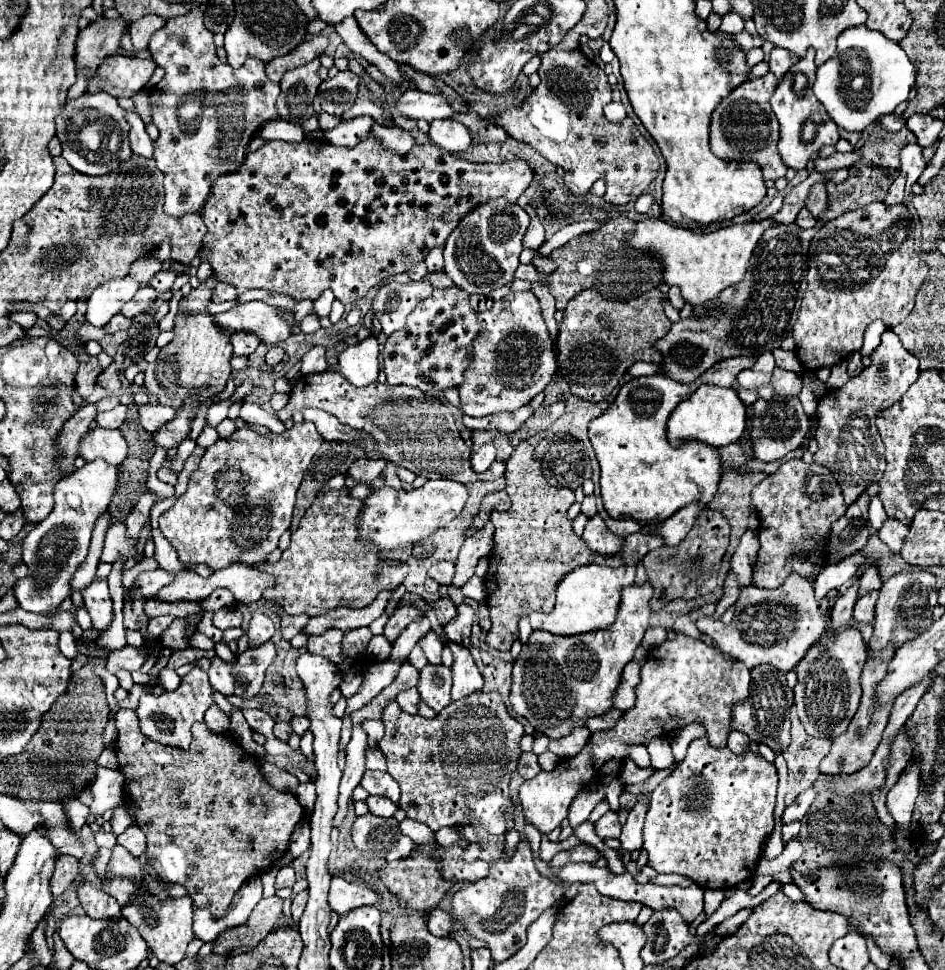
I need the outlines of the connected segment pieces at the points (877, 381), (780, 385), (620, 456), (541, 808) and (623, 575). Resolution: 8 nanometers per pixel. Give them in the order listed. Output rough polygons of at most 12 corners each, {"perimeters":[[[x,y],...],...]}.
{"perimeters":[[[893,330],[817,406],[813,462],[847,506],[883,478],[879,412],[919,376]],[[779,367],[771,384],[779,396],[799,396],[800,375]],[[749,356],[683,388],[621,386],[589,424],[611,518],[663,522],[707,504],[723,474],[701,442],[665,424],[701,384],[733,386]],[[685,634],[651,648],[635,706],[523,782],[525,820],[567,818],[625,746],[703,722],[725,746],[749,668]],[[587,564],[557,584],[533,630],[557,636],[607,628],[635,566]]]}

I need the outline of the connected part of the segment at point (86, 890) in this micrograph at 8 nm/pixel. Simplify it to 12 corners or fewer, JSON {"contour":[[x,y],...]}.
{"contour":[[89,882],[77,896],[89,918],[119,920],[119,902]]}

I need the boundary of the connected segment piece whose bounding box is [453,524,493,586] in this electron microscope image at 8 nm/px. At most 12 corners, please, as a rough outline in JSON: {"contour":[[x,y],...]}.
{"contour":[[485,524],[461,546],[453,584],[463,586],[477,562],[493,550],[493,526]]}

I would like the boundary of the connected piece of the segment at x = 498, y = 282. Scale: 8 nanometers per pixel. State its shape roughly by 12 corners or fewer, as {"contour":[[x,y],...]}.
{"contour":[[505,198],[467,212],[445,274],[489,294],[519,266],[529,214]]}

